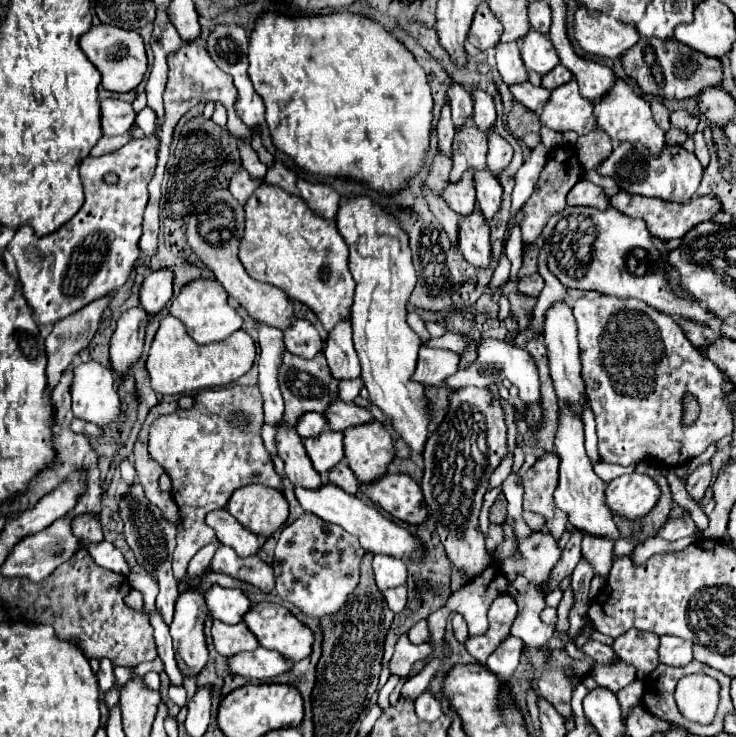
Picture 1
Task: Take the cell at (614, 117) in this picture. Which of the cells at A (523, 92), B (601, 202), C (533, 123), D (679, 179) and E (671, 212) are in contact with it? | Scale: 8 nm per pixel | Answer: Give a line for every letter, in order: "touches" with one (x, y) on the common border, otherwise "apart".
A: apart
B: apart
C: apart
D: touches (642, 146)
E: apart

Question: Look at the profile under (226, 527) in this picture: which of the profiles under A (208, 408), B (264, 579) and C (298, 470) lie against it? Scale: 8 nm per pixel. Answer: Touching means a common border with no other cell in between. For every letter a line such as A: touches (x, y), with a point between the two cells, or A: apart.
A: touches (211, 526)
B: touches (236, 553)
C: apart

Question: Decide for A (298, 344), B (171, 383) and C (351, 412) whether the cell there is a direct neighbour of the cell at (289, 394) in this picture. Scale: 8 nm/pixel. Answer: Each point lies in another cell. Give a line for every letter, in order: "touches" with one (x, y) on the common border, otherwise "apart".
A: touches (301, 356)
B: apart
C: touches (329, 404)

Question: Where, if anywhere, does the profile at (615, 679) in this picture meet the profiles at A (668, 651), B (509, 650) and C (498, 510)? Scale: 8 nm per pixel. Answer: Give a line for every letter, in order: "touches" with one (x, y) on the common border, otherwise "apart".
A: apart
B: apart
C: apart

